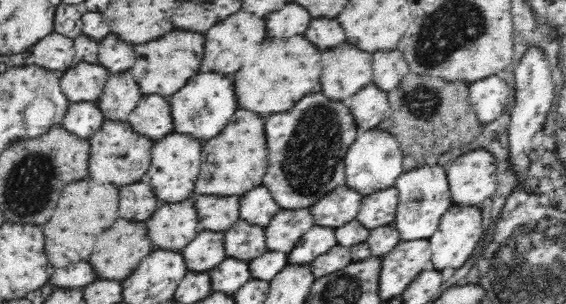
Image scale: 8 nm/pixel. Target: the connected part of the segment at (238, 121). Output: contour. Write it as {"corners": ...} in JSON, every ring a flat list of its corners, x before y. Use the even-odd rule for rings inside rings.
{"corners":[[240,109,234,113,228,127,216,139,202,143,202,171,200,171,200,177,196,181,196,193,220,195,220,197,228,197,228,195,242,197,252,187,258,187,262,183,262,175,266,173,266,165,268,163,266,163,266,145,264,145,264,121,258,119,256,113]]}

